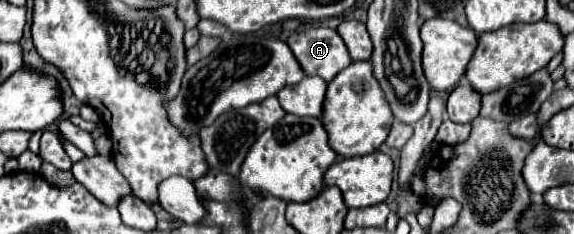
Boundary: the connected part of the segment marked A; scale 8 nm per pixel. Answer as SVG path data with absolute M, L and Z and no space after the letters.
M311 27L303 33L291 35L287 45L291 47L305 75L319 75L327 83L339 71L351 65L347 47L335 29Z

